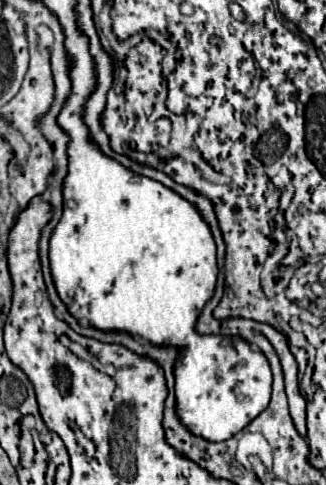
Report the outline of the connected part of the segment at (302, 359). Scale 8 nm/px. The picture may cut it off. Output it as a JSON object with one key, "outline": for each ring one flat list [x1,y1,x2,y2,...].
{"outline":[[290,345,290,351,294,355,298,365,298,381,300,382,305,374,308,357,304,349]]}

